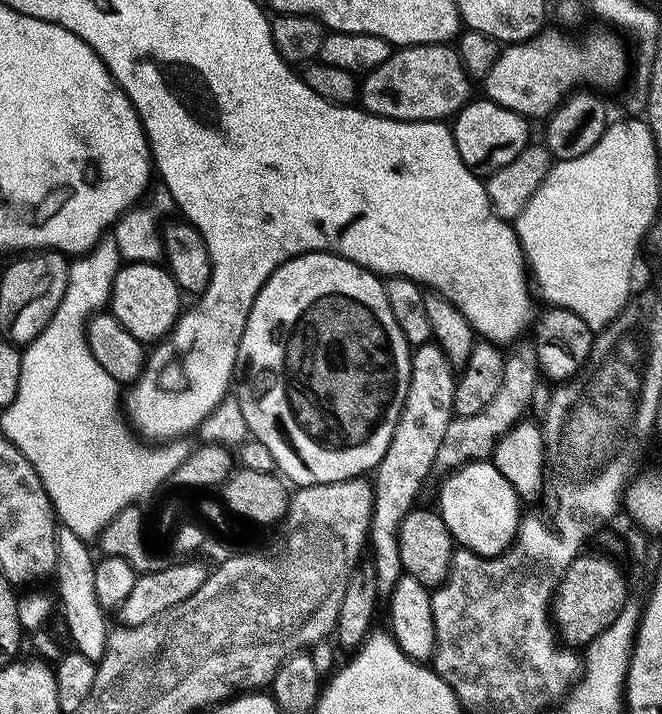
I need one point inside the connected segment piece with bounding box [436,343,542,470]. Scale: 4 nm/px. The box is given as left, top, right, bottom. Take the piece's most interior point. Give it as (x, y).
(470, 440)

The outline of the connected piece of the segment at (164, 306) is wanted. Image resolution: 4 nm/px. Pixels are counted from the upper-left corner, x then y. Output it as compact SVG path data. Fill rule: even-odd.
M125 263L112 287L110 311L113 316L141 340L146 346L155 346L165 340L181 318L180 308L182 293L167 267L160 264L130 264Z

